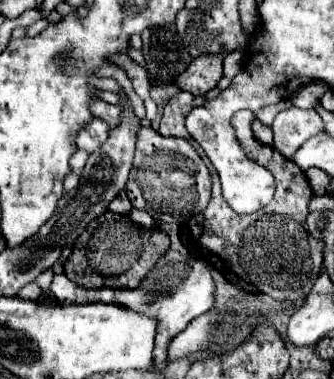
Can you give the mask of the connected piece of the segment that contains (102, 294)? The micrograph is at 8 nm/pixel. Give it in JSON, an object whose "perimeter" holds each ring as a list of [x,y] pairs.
{"perimeter":[[[98,289],[98,291],[90,291],[86,293],[88,297],[84,299],[84,303],[88,301],[106,301],[106,303],[114,303],[116,299],[116,289]]]}

